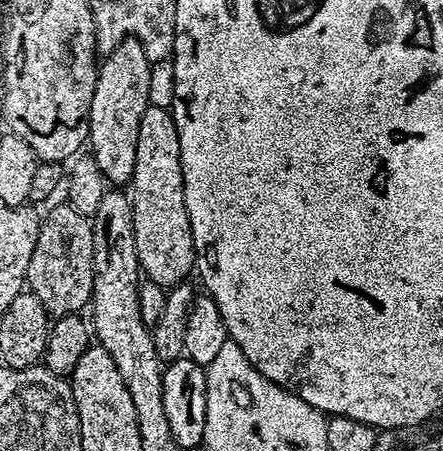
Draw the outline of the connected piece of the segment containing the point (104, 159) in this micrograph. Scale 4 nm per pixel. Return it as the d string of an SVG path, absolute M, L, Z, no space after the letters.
M124 39L109 55L103 56L96 73L94 97L90 101L90 117L88 118L88 143L92 151L91 158L98 161L98 169L102 169L105 180L112 185L131 184L134 173L134 157L138 157L138 125L142 125L142 113L149 107L150 69L153 60L146 57L146 49L139 39Z

